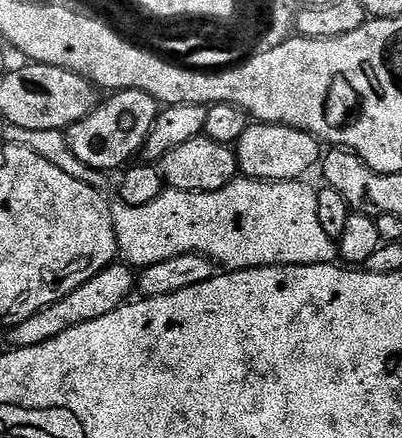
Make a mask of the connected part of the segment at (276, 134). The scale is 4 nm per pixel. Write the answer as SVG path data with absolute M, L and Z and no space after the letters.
M255 121L247 125L244 136L233 147L238 158L238 173L258 182L296 182L305 179L310 169L319 165L324 153L318 139L308 132L277 126L271 122Z

